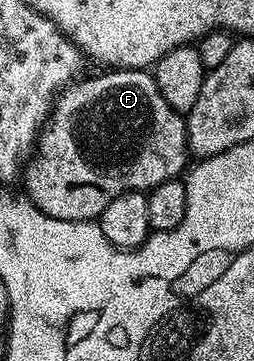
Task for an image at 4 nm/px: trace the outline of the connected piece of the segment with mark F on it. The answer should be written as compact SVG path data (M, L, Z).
M138 68L104 72L107 72L104 76L88 75L68 84L55 97L51 115L39 134L37 151L22 173L21 185L27 191L24 192L26 199L53 218L98 221L113 198L126 192L146 194L161 186L161 182L182 177L188 167L186 119L165 102L161 90L157 90L154 75Z

